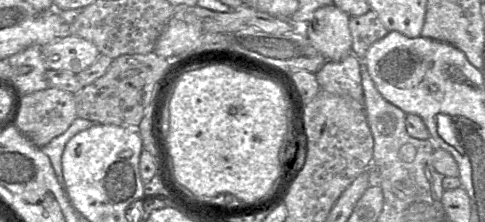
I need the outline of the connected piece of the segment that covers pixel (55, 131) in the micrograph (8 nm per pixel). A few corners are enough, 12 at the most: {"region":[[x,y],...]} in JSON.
{"region":[[74,94],[23,95],[16,128],[44,147],[77,118]]}

